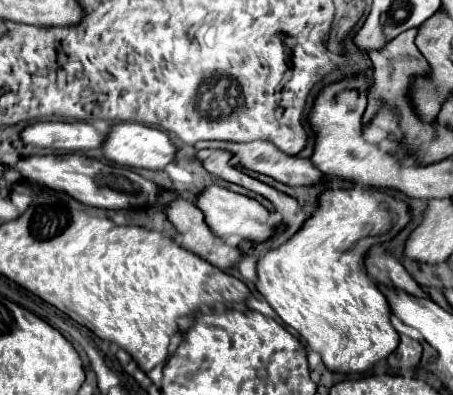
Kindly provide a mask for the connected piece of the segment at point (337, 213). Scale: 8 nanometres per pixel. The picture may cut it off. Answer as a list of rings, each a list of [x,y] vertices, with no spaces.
[[[353,186],[353,188],[349,188],[349,190],[345,190],[345,188],[329,188],[329,190],[325,190],[325,192],[321,194],[321,198],[319,198],[319,208],[317,208],[317,210],[313,212],[313,216],[305,222],[305,226],[303,226],[287,244],[283,244],[283,246],[279,246],[279,248],[267,252],[265,258],[261,258],[261,260],[257,262],[257,274],[259,274],[257,290],[263,294],[263,298],[269,302],[269,306],[279,314],[279,318],[281,318],[289,328],[293,328],[293,330],[307,342],[307,346],[309,346],[311,350],[315,350],[315,352],[321,354],[325,366],[327,366],[331,372],[343,372],[343,374],[365,372],[365,370],[369,370],[371,366],[375,366],[379,360],[383,360],[383,358],[387,358],[389,354],[393,354],[395,348],[399,346],[399,334],[397,334],[397,330],[395,330],[393,324],[391,324],[389,304],[387,304],[385,296],[381,294],[381,290],[377,288],[375,280],[371,280],[371,278],[363,272],[361,260],[363,260],[363,256],[365,256],[365,250],[369,250],[373,244],[379,244],[379,242],[389,240],[389,238],[391,238],[397,230],[401,230],[407,222],[409,222],[409,210],[407,210],[407,206],[405,206],[403,202],[391,198],[391,194],[389,194],[387,190],[375,190],[375,188],[363,188],[363,186]]]

